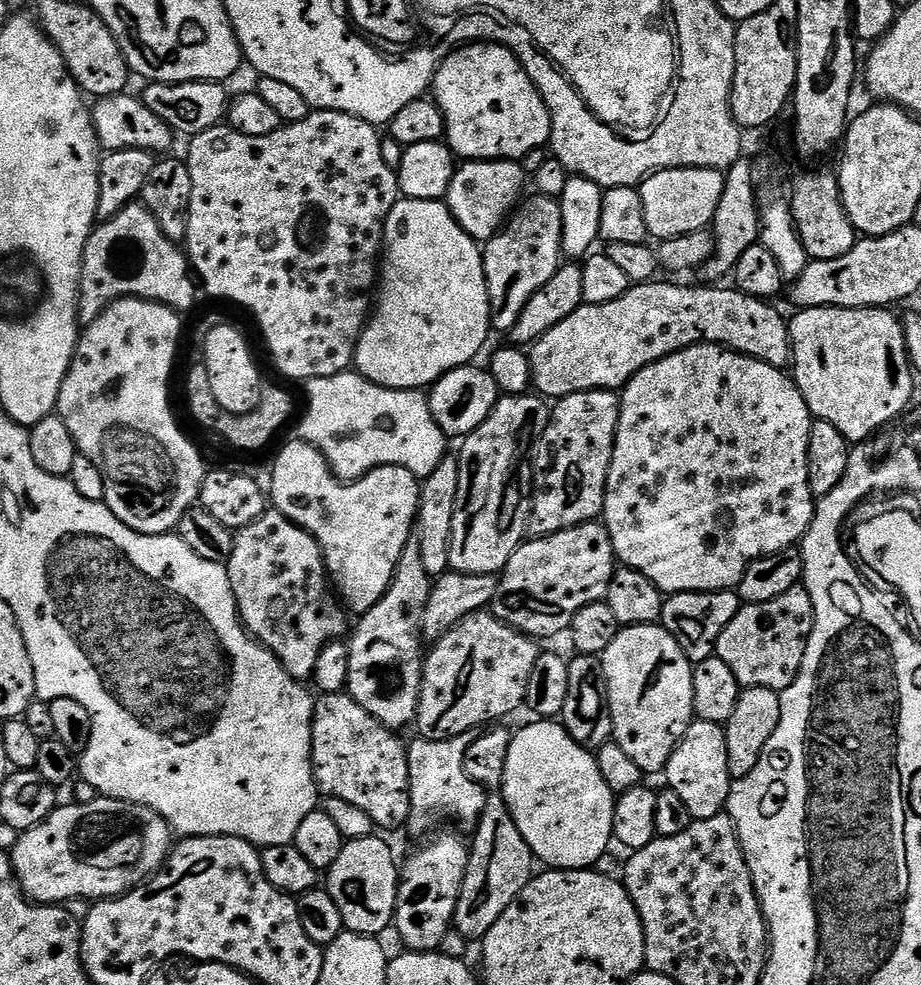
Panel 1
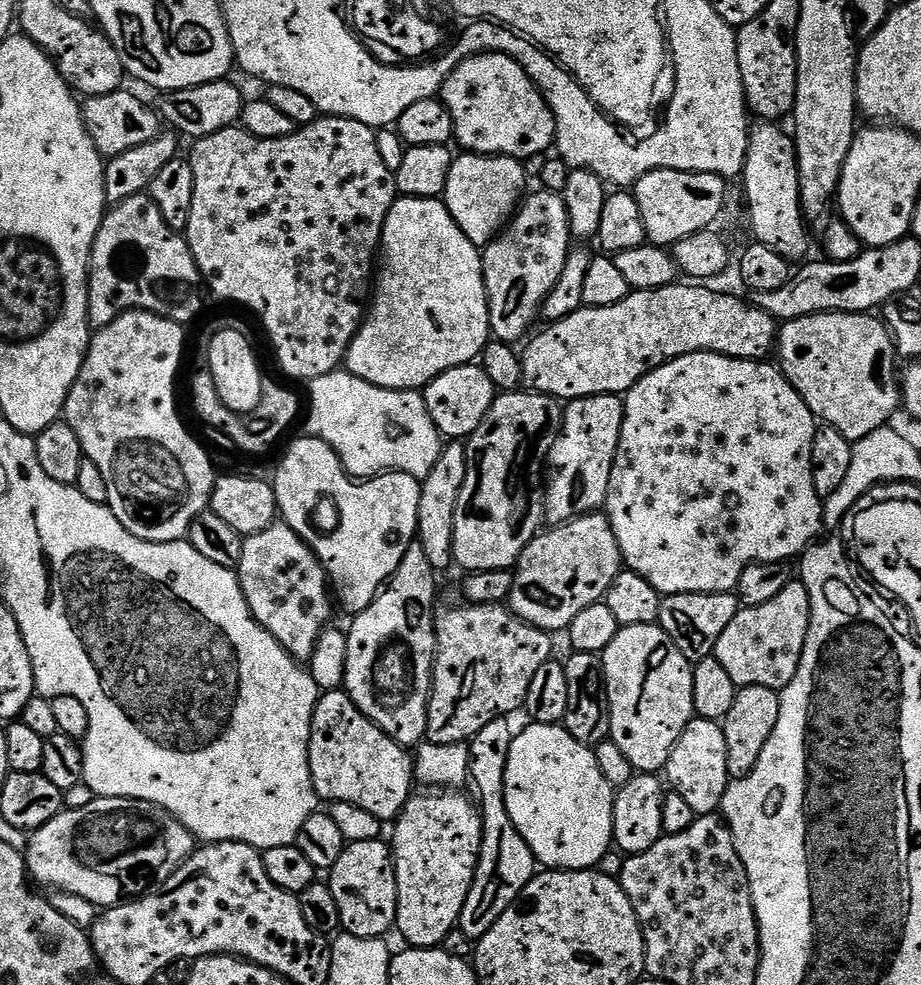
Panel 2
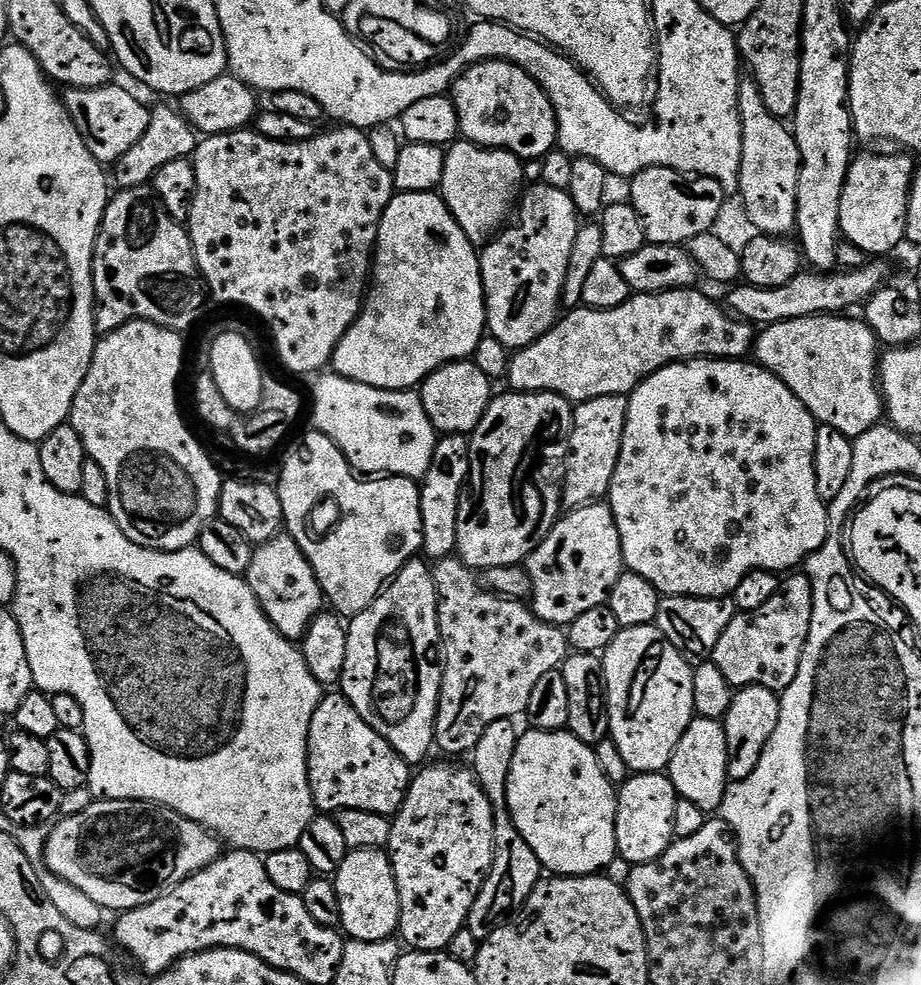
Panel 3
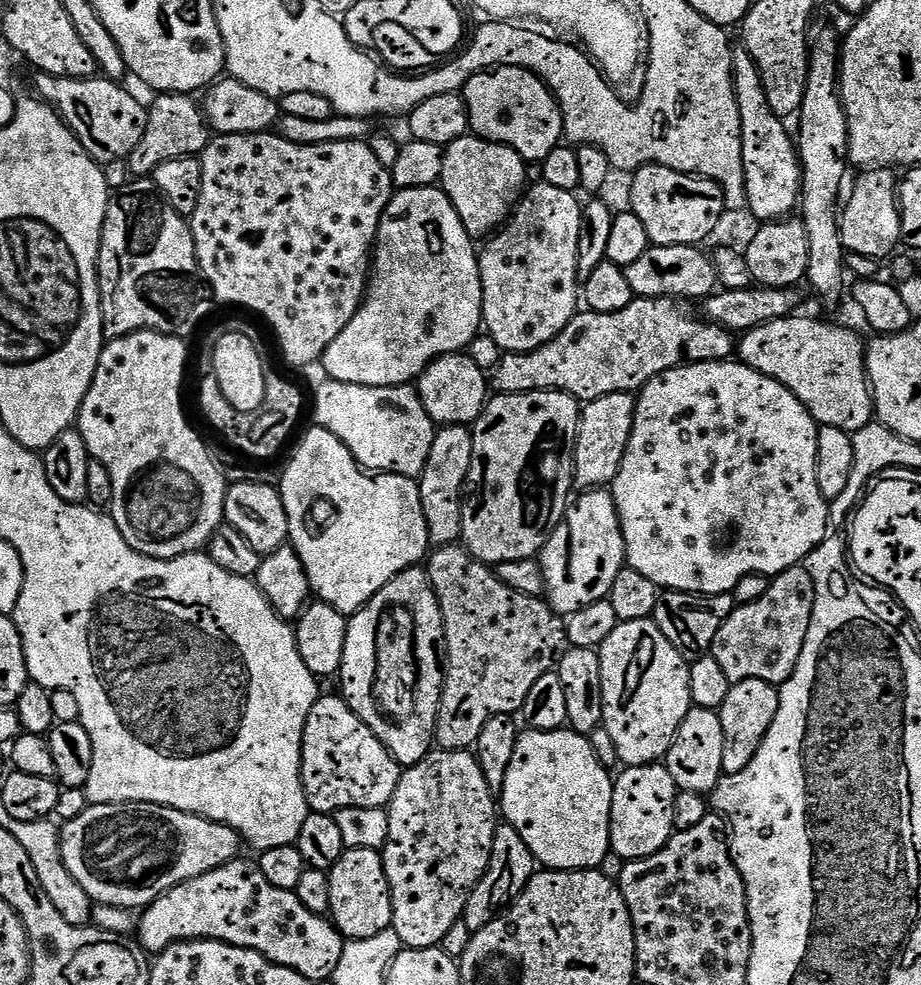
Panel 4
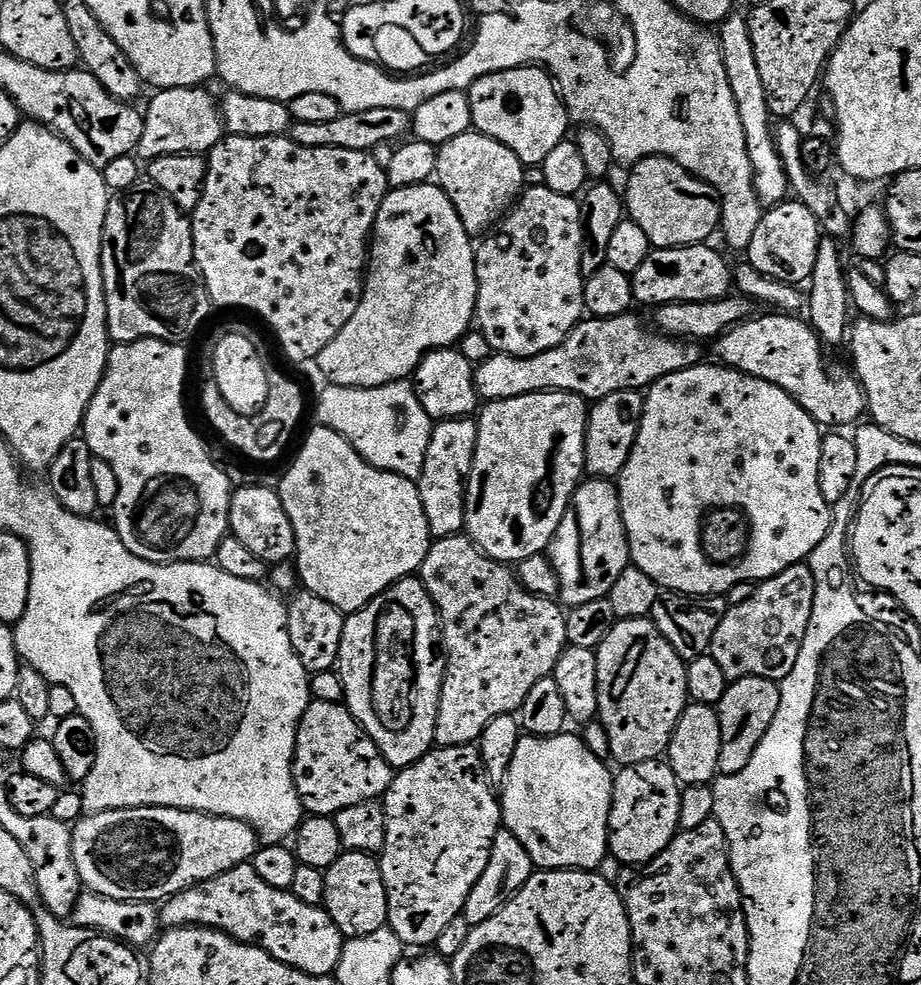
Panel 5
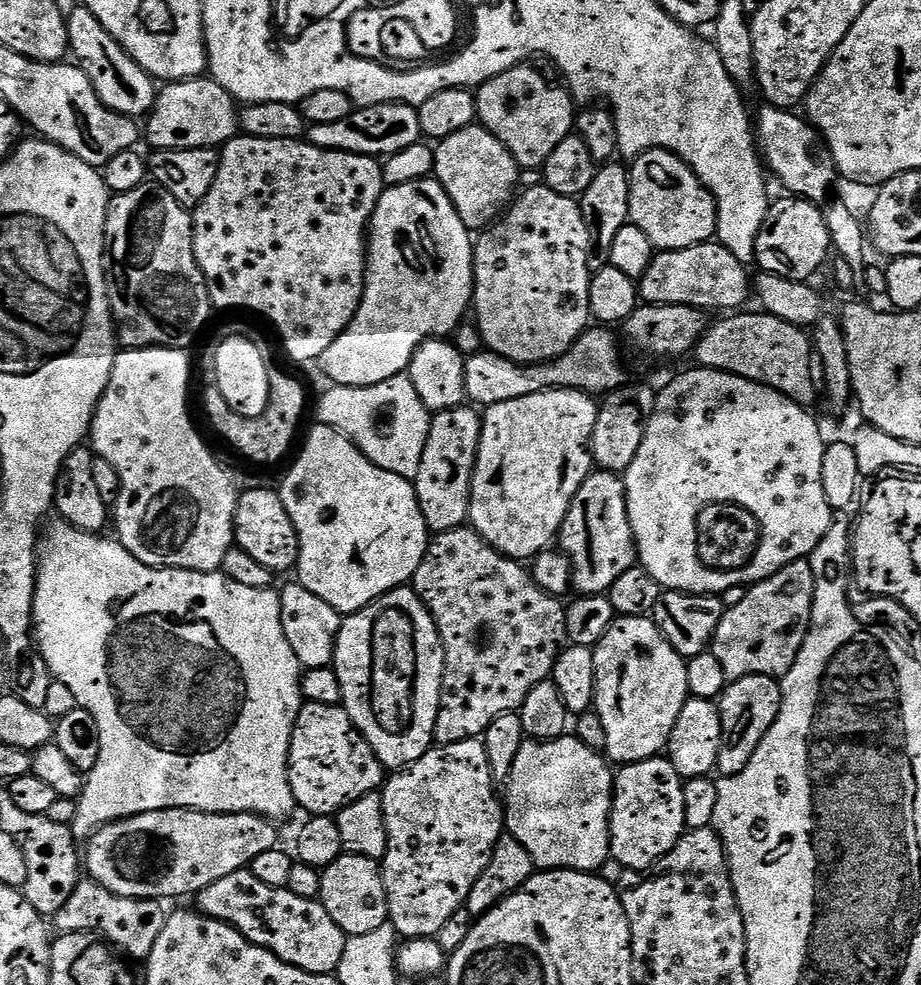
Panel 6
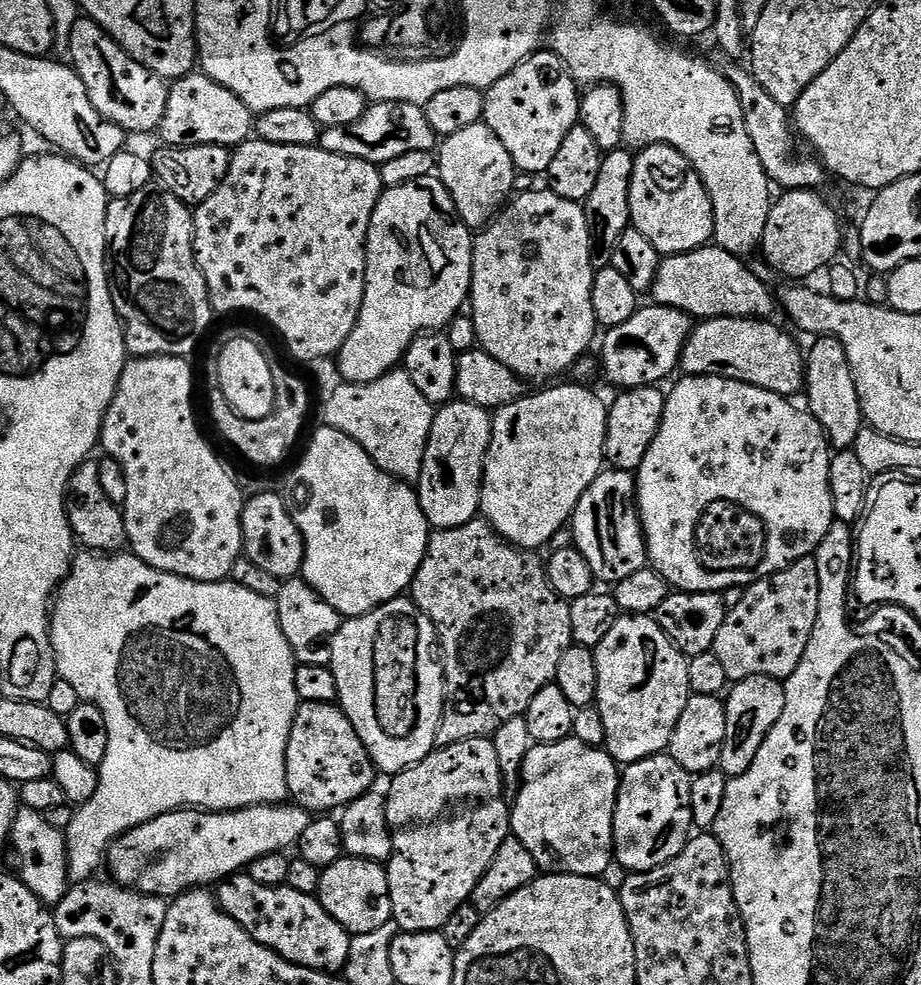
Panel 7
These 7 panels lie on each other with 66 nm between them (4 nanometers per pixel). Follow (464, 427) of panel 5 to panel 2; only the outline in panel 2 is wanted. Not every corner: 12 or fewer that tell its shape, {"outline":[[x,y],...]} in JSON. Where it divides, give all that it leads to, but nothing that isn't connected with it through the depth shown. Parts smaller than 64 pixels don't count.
{"outline":[[441,447],[420,485],[416,540],[437,570],[453,567],[454,510],[466,447]]}

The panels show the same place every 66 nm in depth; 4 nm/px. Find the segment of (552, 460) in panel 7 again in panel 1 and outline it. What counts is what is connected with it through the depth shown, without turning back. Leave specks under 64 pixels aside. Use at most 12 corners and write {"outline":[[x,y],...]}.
{"outline":[[501,395],[458,451],[449,569],[525,543],[549,405]]}

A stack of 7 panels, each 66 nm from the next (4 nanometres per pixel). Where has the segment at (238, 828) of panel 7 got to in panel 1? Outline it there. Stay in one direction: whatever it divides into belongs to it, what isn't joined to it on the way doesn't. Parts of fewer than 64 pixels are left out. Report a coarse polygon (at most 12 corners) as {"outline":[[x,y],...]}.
{"outline":[[145,804],[57,806],[10,851],[37,904],[113,900],[174,847]]}

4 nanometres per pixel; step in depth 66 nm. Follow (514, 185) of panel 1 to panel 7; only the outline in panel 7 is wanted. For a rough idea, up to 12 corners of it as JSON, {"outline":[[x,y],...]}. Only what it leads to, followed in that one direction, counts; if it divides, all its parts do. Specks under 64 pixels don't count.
{"outline":[[484,121],[445,137],[437,175],[460,220],[487,227],[518,173]]}

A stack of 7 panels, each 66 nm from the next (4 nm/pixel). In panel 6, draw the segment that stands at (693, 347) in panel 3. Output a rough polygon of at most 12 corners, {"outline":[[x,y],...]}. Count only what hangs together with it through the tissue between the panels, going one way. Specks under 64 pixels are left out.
{"outline":[[589,327],[566,354],[464,362],[468,400],[514,402],[551,388],[593,398],[624,387],[615,331]]}

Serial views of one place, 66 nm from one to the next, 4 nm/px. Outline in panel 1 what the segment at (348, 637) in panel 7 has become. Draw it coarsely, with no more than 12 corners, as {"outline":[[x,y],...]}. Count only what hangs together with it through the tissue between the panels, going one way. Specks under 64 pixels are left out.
{"outline":[[414,534],[347,641],[347,695],[385,728],[413,723],[426,574]]}

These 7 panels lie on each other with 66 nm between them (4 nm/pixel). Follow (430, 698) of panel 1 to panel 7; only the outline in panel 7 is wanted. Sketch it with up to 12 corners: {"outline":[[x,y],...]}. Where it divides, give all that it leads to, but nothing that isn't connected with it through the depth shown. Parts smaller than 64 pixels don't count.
{"outline":[[477,518],[428,537],[410,599],[444,666],[437,745],[553,683],[570,603]]}

